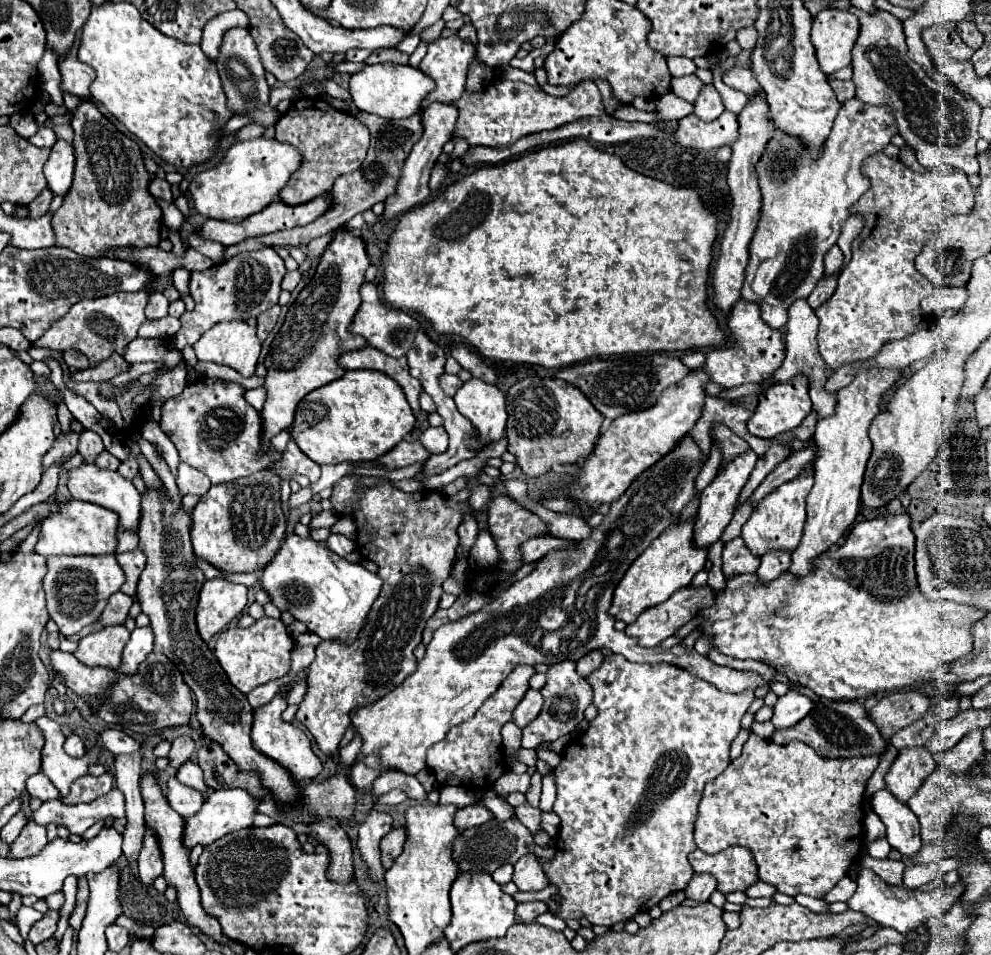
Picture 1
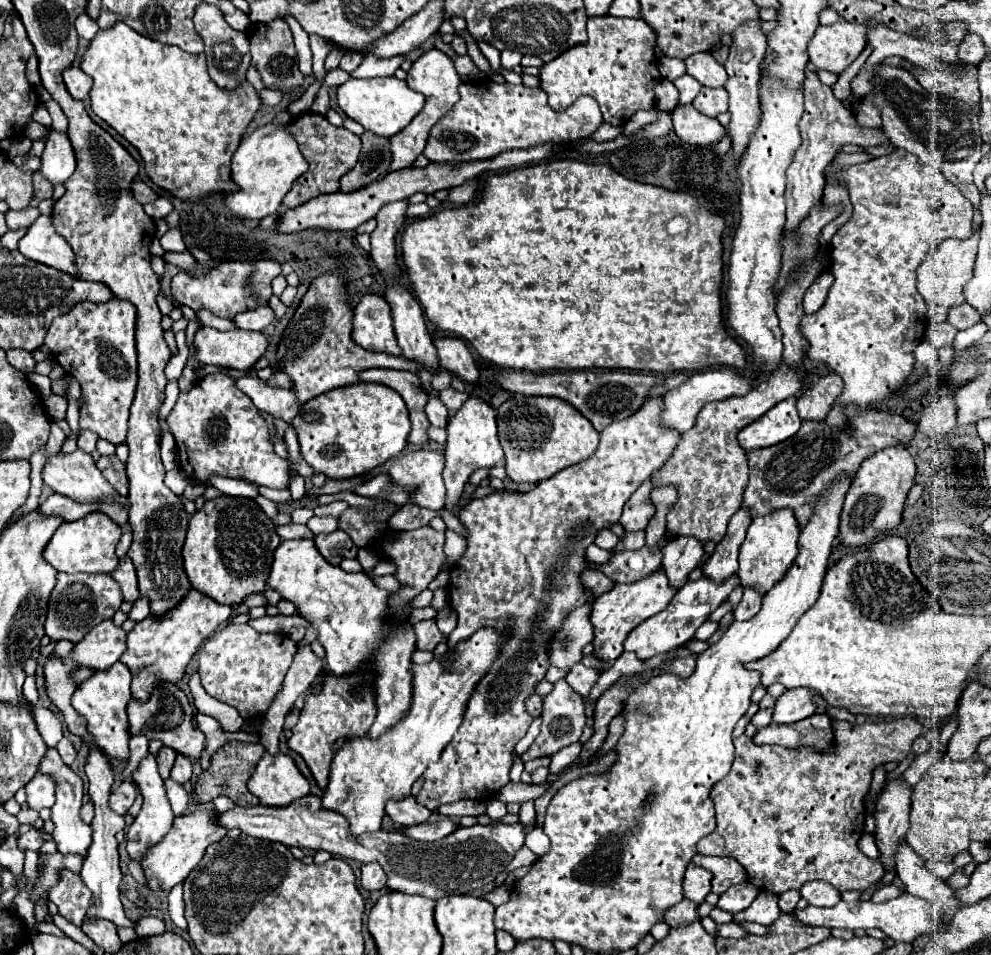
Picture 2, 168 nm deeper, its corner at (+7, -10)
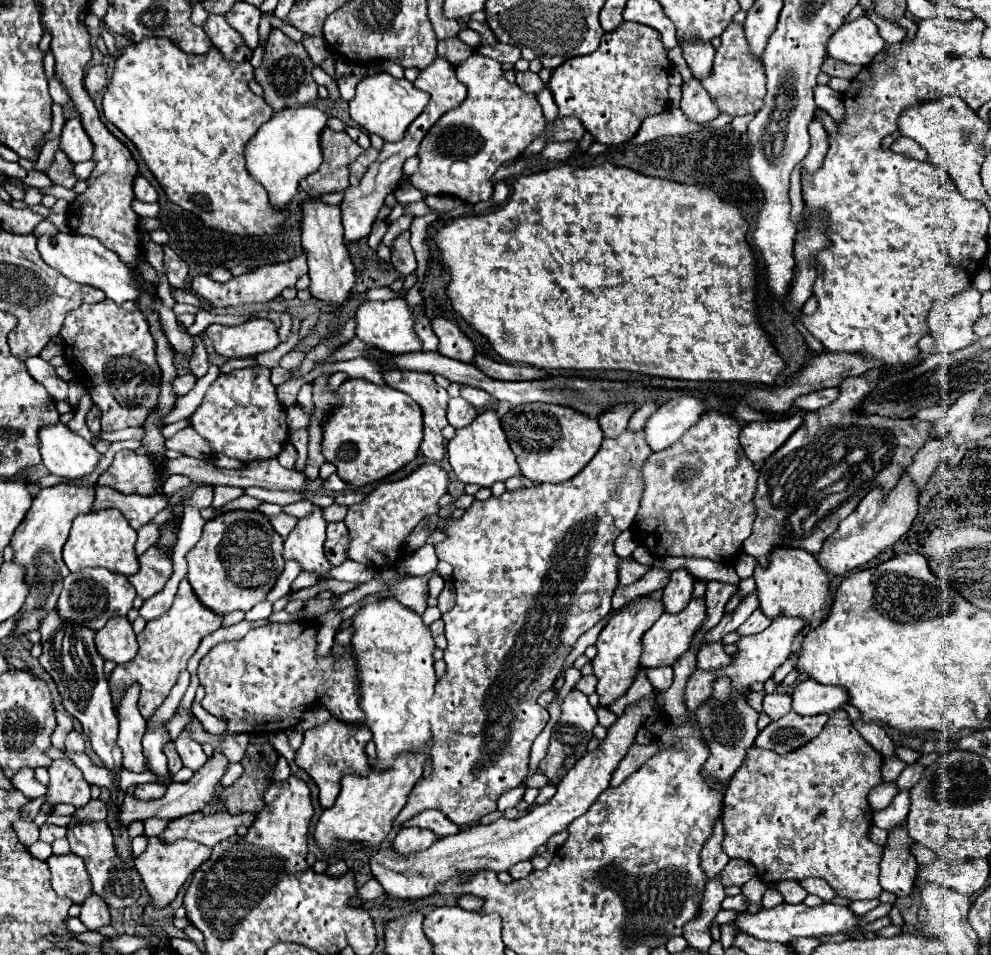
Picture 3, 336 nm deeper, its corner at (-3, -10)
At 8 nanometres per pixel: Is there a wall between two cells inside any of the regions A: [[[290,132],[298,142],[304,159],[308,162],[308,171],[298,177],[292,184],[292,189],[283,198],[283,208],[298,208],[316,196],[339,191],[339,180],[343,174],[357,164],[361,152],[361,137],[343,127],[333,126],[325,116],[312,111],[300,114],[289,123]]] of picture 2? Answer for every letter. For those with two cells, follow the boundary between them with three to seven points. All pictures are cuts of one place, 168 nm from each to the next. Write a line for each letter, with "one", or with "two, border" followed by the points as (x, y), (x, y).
A: one

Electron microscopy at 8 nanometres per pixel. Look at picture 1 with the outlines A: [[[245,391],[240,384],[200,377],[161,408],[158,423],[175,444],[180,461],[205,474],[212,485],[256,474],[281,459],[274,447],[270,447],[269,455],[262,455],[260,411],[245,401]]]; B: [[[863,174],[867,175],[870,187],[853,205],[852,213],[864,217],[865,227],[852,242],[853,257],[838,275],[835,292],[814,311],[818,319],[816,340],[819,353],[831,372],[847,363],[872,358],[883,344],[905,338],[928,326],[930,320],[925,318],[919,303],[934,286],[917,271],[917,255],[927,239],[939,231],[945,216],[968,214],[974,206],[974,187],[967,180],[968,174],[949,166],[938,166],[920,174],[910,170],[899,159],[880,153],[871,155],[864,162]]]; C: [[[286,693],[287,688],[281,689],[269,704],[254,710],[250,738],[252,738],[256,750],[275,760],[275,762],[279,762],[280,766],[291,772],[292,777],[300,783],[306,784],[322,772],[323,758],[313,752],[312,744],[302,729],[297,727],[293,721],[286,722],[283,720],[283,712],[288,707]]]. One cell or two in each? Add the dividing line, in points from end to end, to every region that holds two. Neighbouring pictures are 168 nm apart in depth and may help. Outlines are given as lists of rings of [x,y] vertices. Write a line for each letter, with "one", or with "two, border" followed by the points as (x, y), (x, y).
A: one
B: one
C: one

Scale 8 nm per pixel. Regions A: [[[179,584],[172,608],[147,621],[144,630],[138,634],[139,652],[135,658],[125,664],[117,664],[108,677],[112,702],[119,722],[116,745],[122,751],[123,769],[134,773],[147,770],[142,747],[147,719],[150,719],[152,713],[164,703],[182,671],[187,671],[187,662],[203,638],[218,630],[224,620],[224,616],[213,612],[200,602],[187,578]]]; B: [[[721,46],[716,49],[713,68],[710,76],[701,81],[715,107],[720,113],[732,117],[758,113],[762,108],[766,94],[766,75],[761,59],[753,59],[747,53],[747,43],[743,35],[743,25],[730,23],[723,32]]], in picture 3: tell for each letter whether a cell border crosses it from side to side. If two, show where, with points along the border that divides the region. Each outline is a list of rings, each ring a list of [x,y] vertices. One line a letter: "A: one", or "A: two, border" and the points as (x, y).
A: two, border (115, 704), (125, 688), (130, 683), (135, 682), (140, 687), (137, 708), (146, 719)
B: one

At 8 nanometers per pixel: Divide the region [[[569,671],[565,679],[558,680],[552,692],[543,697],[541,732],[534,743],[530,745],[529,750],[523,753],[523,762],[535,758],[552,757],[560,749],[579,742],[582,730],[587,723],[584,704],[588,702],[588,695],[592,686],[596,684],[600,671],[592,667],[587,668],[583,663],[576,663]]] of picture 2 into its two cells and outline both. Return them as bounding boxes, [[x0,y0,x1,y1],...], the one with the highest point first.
[[565,663,600,702],[523,679,587,762]]

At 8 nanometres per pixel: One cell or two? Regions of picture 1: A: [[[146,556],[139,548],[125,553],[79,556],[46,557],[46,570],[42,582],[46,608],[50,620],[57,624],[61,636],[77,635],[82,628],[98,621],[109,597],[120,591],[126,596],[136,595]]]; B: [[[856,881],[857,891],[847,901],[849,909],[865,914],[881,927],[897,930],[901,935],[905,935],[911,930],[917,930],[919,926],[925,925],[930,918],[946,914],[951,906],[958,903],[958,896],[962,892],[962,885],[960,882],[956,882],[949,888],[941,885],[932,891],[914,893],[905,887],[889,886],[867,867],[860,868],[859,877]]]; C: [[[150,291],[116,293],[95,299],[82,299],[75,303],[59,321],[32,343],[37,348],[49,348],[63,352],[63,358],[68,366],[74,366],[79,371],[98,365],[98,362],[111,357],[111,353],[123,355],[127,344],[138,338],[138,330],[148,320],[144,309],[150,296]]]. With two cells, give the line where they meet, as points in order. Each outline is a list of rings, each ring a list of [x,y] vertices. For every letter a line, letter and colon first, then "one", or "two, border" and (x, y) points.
A: two, border (116, 555), (116, 562), (124, 575), (124, 581), (119, 588), (120, 590)
B: one
C: two, border (63, 352), (72, 347), (77, 349), (87, 358), (90, 365)

